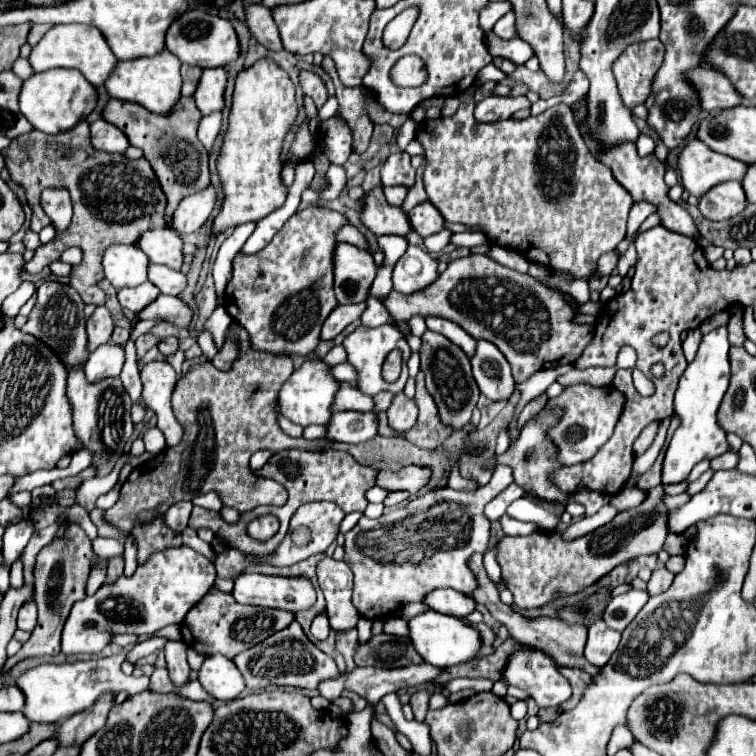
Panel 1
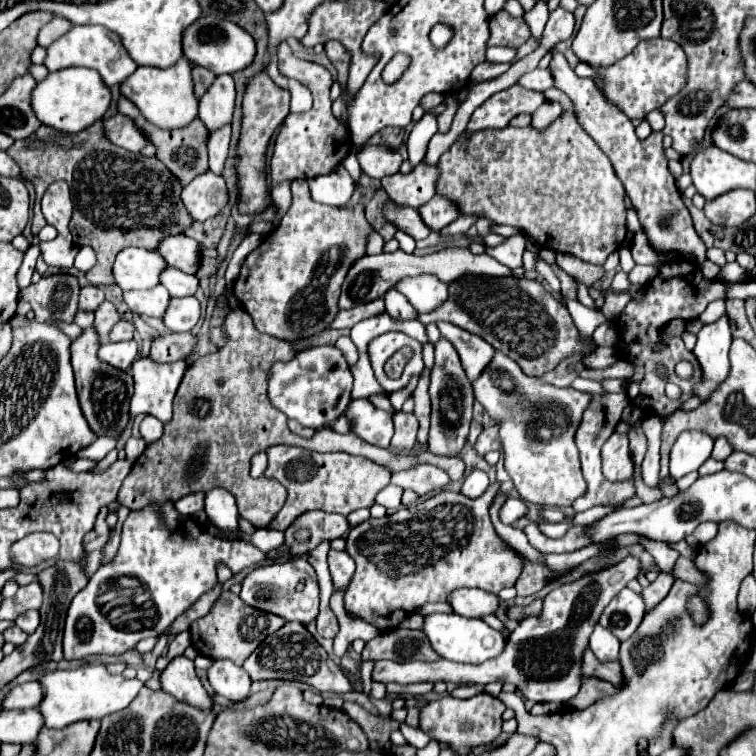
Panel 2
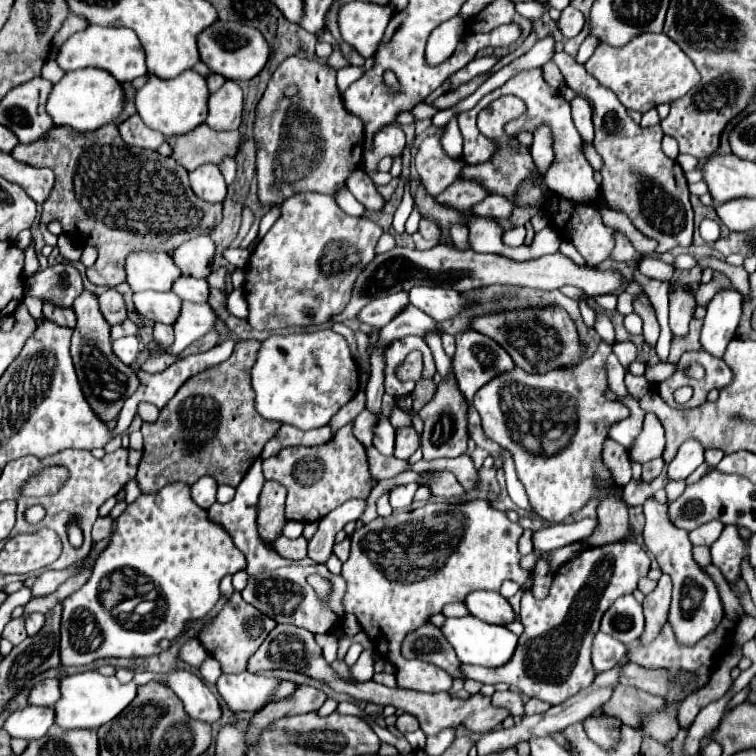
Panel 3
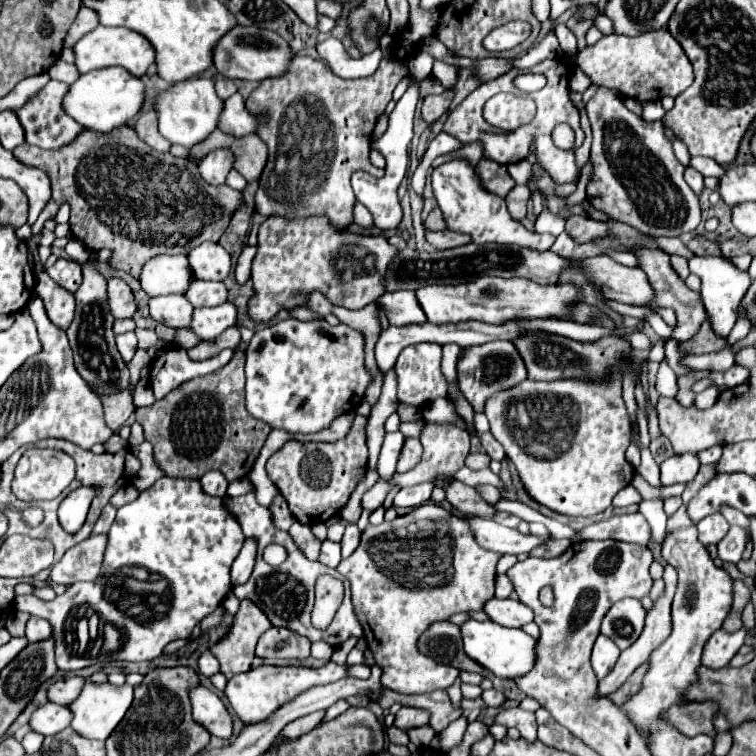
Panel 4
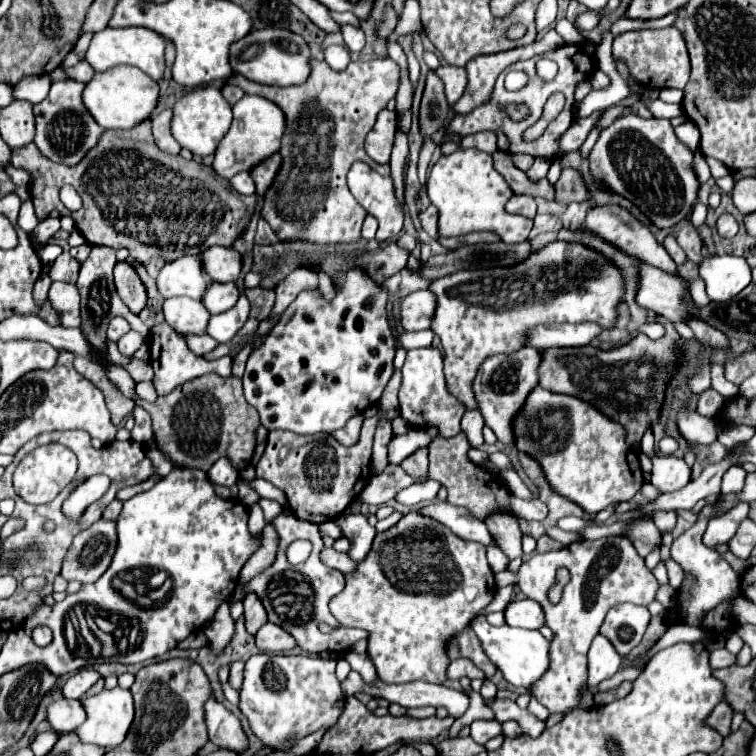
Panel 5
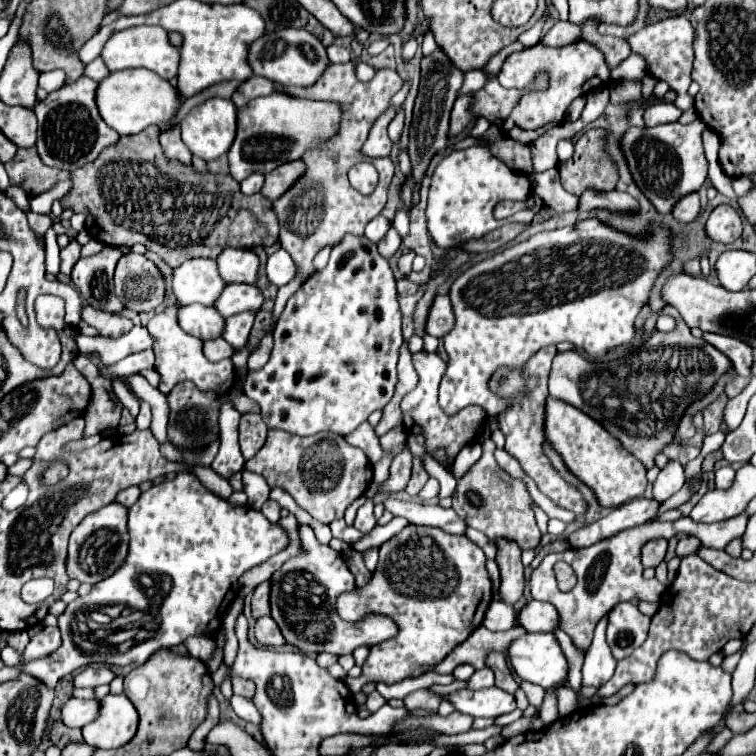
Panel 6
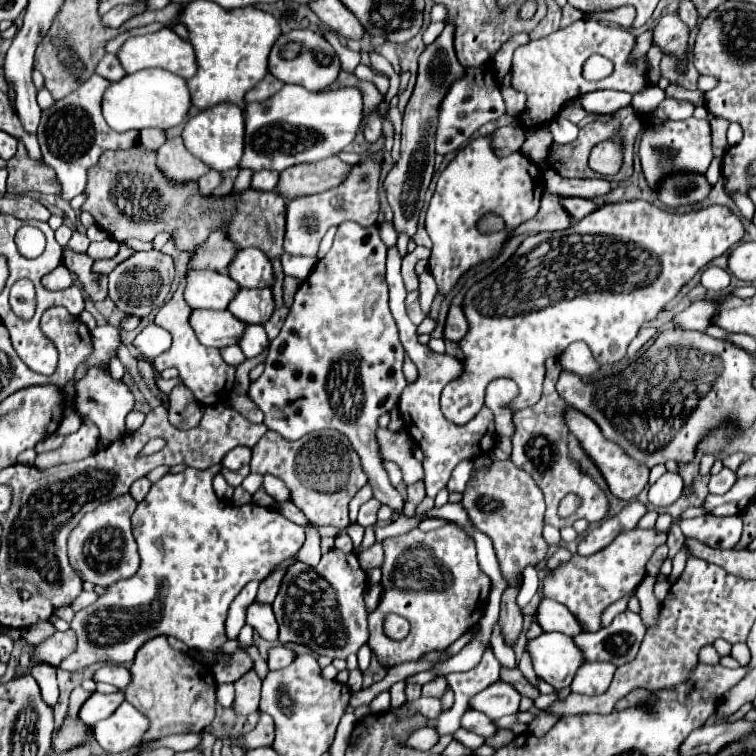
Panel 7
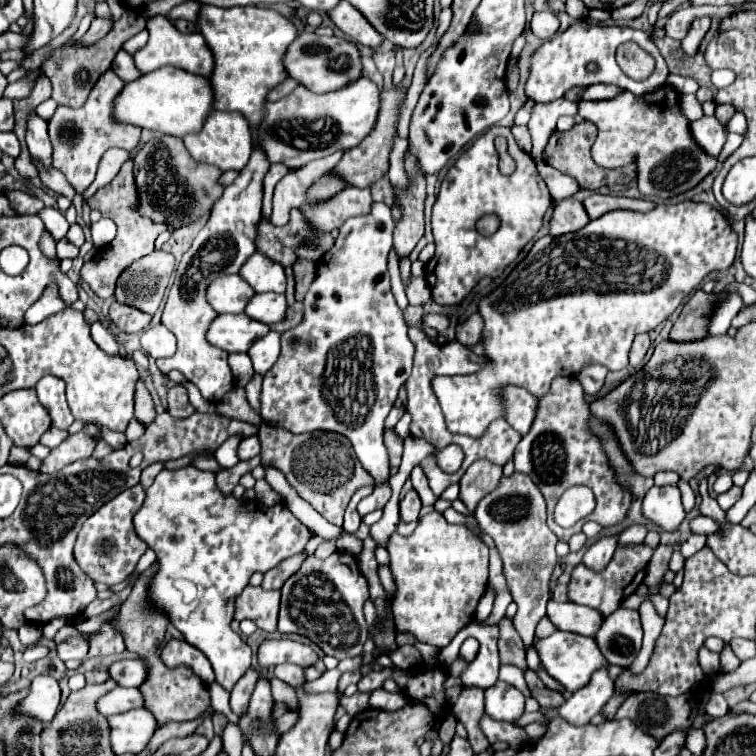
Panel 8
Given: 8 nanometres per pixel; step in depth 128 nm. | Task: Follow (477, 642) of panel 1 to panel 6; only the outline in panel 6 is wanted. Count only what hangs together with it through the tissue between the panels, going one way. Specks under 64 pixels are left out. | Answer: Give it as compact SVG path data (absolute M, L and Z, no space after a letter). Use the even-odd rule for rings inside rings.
M522 634L508 646L508 660L520 680L554 688L568 676L568 662L552 634Z

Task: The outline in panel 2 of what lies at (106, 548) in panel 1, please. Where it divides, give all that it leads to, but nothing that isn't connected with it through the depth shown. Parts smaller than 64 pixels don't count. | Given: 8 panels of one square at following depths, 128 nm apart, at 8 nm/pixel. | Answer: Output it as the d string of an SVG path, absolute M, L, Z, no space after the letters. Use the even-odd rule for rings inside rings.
M102 508L102 512L100 512L98 518L96 518L96 526L94 526L96 538L86 546L86 552L100 550L100 548L108 542L108 538L110 538L110 528L106 526L106 514L108 514L108 508Z

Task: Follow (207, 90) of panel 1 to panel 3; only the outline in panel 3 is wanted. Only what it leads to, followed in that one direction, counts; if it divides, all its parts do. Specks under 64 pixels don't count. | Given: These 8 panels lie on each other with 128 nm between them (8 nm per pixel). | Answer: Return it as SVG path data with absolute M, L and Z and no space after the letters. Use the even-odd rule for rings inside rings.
M226 80L224 86L210 94L206 124L212 130L238 130L242 122L242 88L234 80Z

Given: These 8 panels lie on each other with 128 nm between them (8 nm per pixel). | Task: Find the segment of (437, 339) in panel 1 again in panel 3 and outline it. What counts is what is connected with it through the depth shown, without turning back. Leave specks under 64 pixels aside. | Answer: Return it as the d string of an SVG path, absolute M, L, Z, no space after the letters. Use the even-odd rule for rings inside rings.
M454 372L438 384L434 398L418 412L424 420L422 444L424 444L424 460L444 458L444 456L460 456L466 452L468 442L468 402L460 396L460 388L456 388Z

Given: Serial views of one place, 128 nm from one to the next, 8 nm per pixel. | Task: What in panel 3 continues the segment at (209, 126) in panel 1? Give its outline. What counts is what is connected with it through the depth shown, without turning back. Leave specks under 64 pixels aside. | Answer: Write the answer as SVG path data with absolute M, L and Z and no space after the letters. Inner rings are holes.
M228 156L228 158L224 158L224 160L218 164L218 168L220 168L226 184L232 184L232 180L234 180L234 176L236 176L236 162Z

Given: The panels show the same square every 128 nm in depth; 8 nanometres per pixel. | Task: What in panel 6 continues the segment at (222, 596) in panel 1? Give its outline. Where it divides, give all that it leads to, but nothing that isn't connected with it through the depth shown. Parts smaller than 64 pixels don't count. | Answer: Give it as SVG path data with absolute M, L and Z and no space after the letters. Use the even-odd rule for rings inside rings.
M262 582L260 586L256 586L256 590L252 592L252 616L254 620L258 620L260 616L268 616L270 614L270 602L268 602L268 582ZM232 678L232 688L234 688L234 694L240 694L240 696L246 696L246 698L252 698L254 696L254 682L252 680L244 680L244 678Z

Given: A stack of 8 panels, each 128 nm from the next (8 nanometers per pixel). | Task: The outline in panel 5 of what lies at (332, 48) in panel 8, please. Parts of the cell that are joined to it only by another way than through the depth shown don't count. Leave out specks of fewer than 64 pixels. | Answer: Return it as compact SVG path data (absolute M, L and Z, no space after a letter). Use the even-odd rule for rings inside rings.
M262 28L248 32L248 36L232 42L228 58L234 74L240 74L258 84L292 86L292 84L302 84L310 74L308 44L302 40L302 36L296 36L282 28Z

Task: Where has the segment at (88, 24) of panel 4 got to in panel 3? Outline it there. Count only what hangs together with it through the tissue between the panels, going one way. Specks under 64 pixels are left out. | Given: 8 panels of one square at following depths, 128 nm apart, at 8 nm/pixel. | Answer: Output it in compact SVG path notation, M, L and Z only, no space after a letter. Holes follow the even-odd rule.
M70 14L66 20L64 20L64 24L60 26L60 30L56 32L56 36L52 38L52 44L58 48L58 46L62 46L74 32L80 32L80 30L84 30L88 26L88 22L86 20L82 20L80 16L74 16L74 14Z

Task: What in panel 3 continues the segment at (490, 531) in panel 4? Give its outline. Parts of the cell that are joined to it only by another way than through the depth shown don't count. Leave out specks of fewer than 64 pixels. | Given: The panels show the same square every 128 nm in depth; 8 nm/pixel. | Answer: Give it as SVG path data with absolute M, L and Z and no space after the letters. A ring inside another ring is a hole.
M598 518L560 522L560 524L554 524L554 526L534 532L532 542L534 542L534 548L538 548L538 550L554 550L560 546L568 546L568 544L586 540L588 536L594 534L596 528L598 528Z

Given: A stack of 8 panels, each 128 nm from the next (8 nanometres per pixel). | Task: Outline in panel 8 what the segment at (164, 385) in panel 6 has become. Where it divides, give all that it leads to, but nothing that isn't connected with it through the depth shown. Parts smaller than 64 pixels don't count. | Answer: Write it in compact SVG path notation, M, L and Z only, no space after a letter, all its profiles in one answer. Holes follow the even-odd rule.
M254 150L250 156L250 162L240 170L238 178L224 188L220 200L216 200L210 220L196 236L190 250L182 256L174 284L170 288L170 294L166 298L166 306L162 312L162 324L176 336L178 350L174 356L156 360L156 366L162 374L168 374L170 370L182 372L192 384L198 386L200 394L208 402L220 402L228 390L234 388L234 376L226 362L228 352L212 346L206 342L204 334L210 326L210 322L216 318L214 308L206 302L206 286L214 280L224 276L224 272L238 272L240 266L256 252L254 238L256 238L256 224L260 220L262 210L262 178L268 172L268 158L264 152Z

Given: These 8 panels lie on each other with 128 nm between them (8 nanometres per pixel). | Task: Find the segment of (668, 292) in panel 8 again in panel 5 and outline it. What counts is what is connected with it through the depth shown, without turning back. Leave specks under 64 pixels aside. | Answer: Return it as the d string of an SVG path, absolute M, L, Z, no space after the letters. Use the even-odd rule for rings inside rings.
M722 214L718 220L718 234L722 238L732 238L738 232L738 224L730 214ZM550 242L532 254L526 262L516 264L514 268L490 268L490 270L464 270L452 276L438 278L430 282L428 290L436 296L436 316L432 318L432 332L440 336L446 358L444 358L444 374L448 382L448 390L466 406L476 408L472 380L480 364L500 352L514 352L524 346L524 336L536 324L552 324L552 322L598 322L604 328L614 328L616 312L614 306L620 304L622 298L622 276L610 266L598 252L566 242Z

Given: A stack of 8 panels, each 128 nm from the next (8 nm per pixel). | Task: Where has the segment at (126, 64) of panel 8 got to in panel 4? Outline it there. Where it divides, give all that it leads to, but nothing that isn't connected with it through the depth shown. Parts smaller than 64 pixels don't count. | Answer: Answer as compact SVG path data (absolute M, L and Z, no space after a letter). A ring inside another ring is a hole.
M58 60L56 64L52 64L52 68L48 68L46 74L48 74L52 80L60 80L60 82L64 82L64 84L72 84L72 82L76 82L76 78L80 76L78 70L76 70L76 66L74 66L74 64L68 64L68 62L64 62L64 60Z

